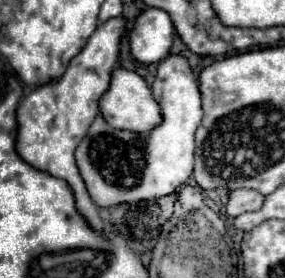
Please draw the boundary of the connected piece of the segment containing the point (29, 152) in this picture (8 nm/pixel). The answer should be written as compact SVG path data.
M122 17L110 19L90 35L86 47L70 61L64 77L58 83L48 83L44 87L34 89L24 101L18 105L16 121L18 121L18 135L16 135L16 151L18 155L38 171L46 171L52 177L64 179L74 197L76 209L86 219L86 223L100 235L106 235L104 223L100 219L98 207L92 203L86 185L78 173L78 165L74 161L74 149L80 145L82 137L88 133L90 123L98 113L98 99L108 89L110 73L118 59L118 41L124 31Z

